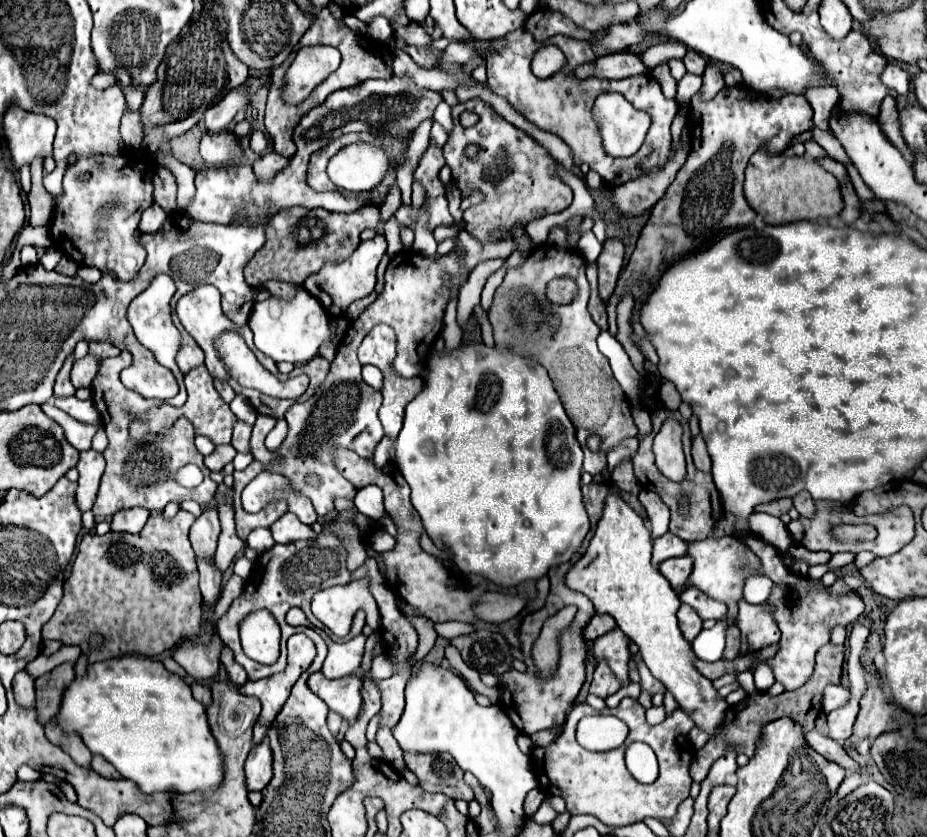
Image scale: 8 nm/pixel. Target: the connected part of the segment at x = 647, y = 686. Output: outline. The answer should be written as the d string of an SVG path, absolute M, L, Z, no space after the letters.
M641 660L637 662L637 670L639 670L639 674L641 674L641 688L643 688L643 690L647 690L649 694L665 692L665 686L655 680L655 676L649 672L649 668L647 668Z

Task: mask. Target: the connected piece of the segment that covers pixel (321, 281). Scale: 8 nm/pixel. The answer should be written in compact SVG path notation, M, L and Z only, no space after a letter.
M377 234L373 240L361 242L357 246L357 250L349 258L345 258L343 262L329 262L319 272L311 274L303 282L303 288L307 288L307 292L313 292L313 296L317 296L317 300L331 316L340 317L346 312L351 302L373 292L375 270L377 270L385 252L387 252L387 240L383 234Z

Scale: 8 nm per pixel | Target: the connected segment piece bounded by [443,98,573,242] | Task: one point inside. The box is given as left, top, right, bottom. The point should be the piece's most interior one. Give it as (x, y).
(517, 177)

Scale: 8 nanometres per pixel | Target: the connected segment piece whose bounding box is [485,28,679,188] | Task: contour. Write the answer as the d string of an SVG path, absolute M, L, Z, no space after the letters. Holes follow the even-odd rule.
M523 28L513 30L513 32L509 32L497 40L503 40L505 46L499 50L491 50L485 56L487 86L497 96L505 98L523 118L533 122L537 128L557 134L573 150L573 162L577 166L589 164L589 168L595 170L603 178L605 186L607 186L607 176L615 176L609 182L611 188L617 188L629 180L637 180L641 176L663 170L663 164L669 160L669 154L671 154L671 148L669 148L671 146L671 130L669 128L671 128L675 114L679 112L679 106L675 100L669 100L663 96L661 86L657 84L657 80L651 74L633 76L633 78L625 78L625 80L605 80L605 78L577 80L575 76L571 76L571 72L583 62L595 62L597 60L593 50L591 50L591 44L579 42L579 40L573 40L567 36L553 36L551 44L559 46L561 52L565 54L569 74L559 72L547 80L539 80L531 72L531 60L533 60L533 54L543 44L537 44L537 40L533 40L533 36L529 36L529 32L525 32ZM601 92L619 92L637 110L645 110L651 114L651 118L653 118L651 134L647 134L645 146L641 146L641 150L637 154L633 154L629 158L613 158L613 156L605 154L603 140L599 134L599 124L593 118L593 102Z

